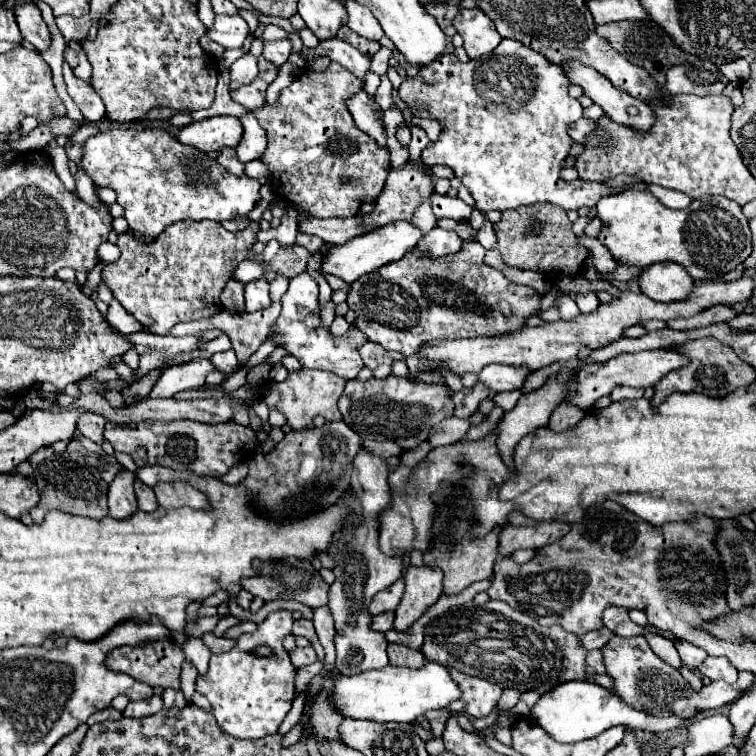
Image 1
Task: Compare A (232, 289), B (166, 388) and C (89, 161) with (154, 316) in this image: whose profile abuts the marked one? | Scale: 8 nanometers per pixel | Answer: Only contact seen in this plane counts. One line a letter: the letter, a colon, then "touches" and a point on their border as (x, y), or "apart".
A: touches (221, 293)
B: apart
C: touches (186, 220)

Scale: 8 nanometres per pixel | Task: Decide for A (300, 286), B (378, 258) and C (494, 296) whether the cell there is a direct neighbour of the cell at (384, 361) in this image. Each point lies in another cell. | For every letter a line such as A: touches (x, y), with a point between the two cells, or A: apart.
A: touches (360, 354)
B: apart
C: touches (379, 344)

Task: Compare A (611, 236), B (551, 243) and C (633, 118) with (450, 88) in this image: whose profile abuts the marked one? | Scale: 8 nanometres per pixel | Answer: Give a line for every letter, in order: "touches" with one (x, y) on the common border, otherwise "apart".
A: touches (606, 195)
B: touches (536, 203)
C: touches (564, 74)

